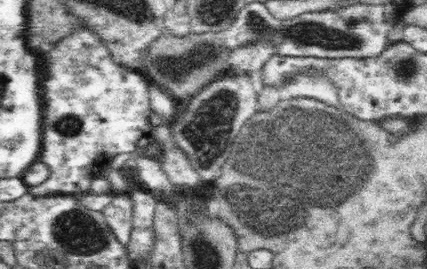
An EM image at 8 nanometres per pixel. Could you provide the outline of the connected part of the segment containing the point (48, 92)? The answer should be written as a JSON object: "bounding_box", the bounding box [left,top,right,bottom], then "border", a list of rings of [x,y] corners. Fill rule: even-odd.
{"bounding_box":[28,19,154,200],"border":[[[79,19],[74,29],[52,43],[54,47],[41,53],[39,60],[39,87],[44,105],[42,137],[37,162],[48,169],[49,177],[41,185],[30,187],[28,195],[39,200],[48,195],[72,195],[89,191],[106,164],[121,154],[140,153],[152,143],[154,125],[150,122],[150,86],[138,71],[116,63],[106,38],[95,27]]]}

